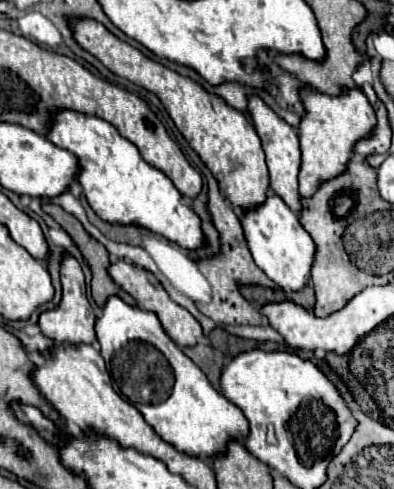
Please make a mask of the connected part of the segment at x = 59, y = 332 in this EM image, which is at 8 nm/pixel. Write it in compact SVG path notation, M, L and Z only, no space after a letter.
M64 253L62 255L62 263L60 263L60 281L62 281L62 299L60 305L48 311L40 313L38 325L42 329L42 333L46 337L50 337L52 341L58 343L94 343L96 335L94 335L94 311L86 299L86 283L84 283L84 273L78 265L78 261L70 255Z

